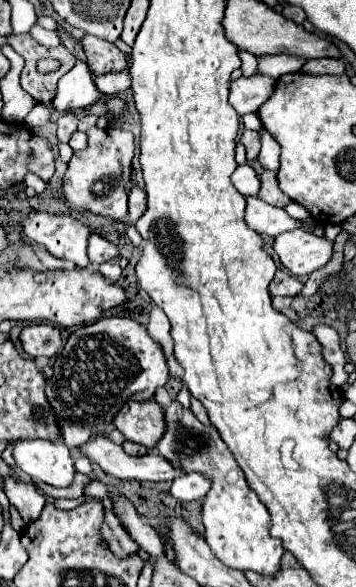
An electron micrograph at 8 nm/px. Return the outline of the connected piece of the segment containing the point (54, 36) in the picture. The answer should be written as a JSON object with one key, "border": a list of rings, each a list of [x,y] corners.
{"border":[[[35,24],[29,34],[31,34],[39,44],[43,44],[43,46],[61,46],[61,44],[63,44],[57,32],[47,32],[47,30],[41,28],[39,24]]]}

